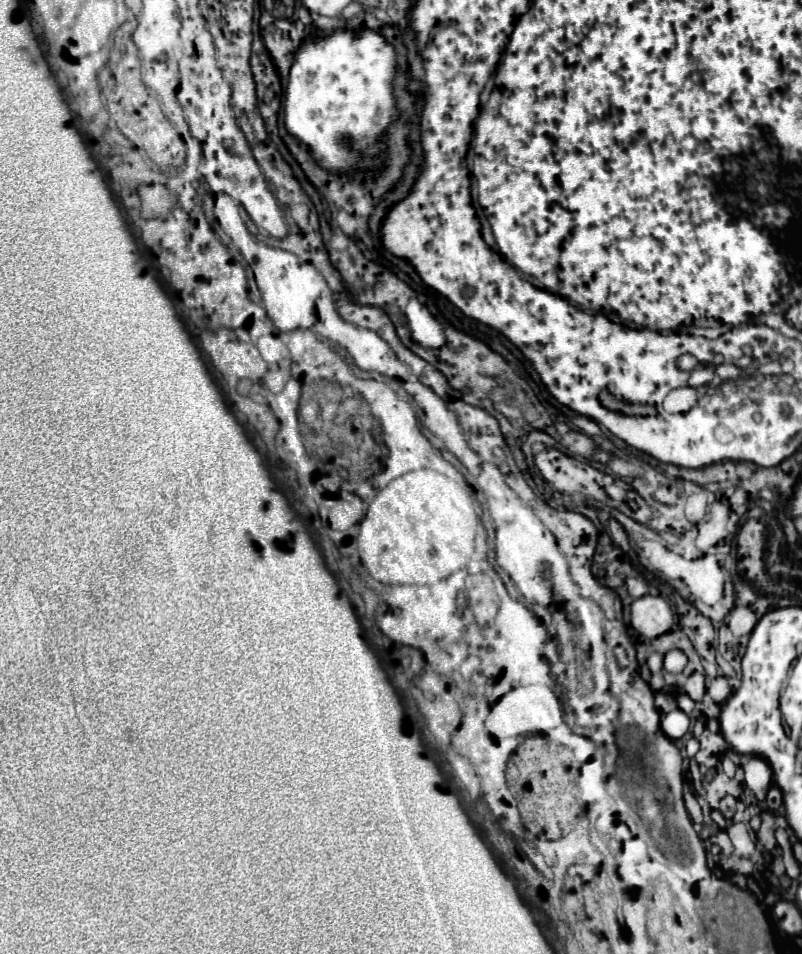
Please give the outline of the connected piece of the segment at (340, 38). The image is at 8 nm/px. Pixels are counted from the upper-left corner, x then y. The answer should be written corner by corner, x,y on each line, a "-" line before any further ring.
360,30
358,36
354,32
330,32
306,38
296,52
296,62
290,68
290,84
284,104
286,130
302,140
310,148
316,162
328,172
356,174
362,168
376,166
376,152
386,146
382,132
396,118
396,102
392,94
394,74
394,48
388,46
386,40
376,32

